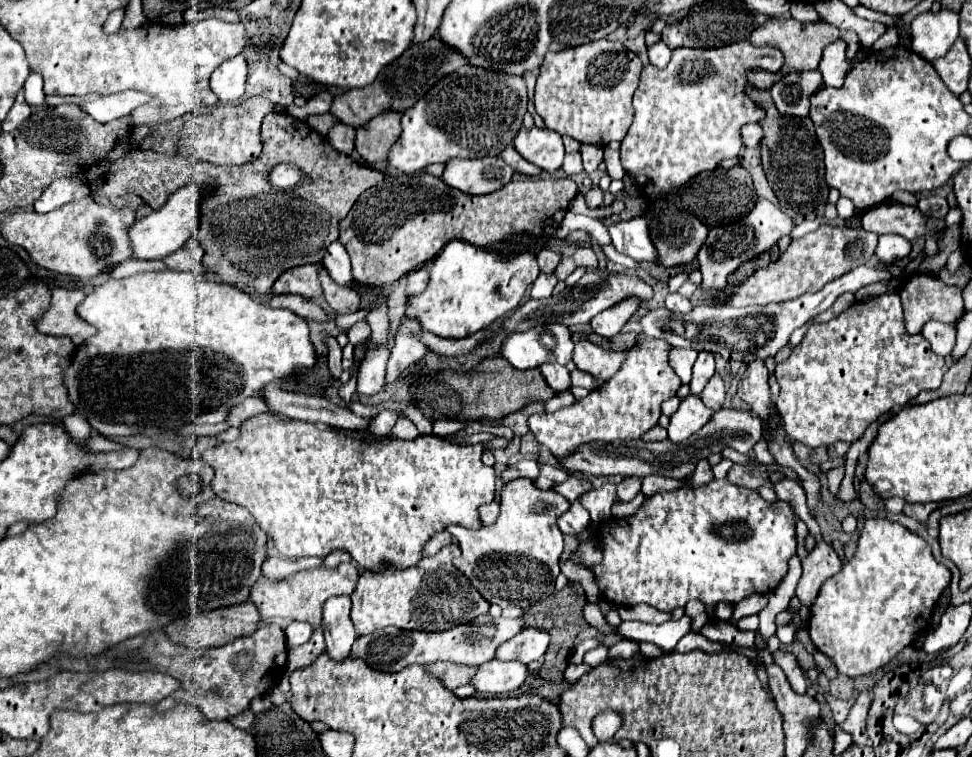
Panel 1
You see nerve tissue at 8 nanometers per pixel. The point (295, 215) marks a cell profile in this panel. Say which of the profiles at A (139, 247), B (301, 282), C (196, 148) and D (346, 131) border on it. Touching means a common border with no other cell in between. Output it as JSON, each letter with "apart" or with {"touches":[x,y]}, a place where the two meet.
{"A":{"touches":[176,191]},"B":{"touches":[289,269]},"C":{"touches":[233,164]},"D":{"touches":[335,147]}}

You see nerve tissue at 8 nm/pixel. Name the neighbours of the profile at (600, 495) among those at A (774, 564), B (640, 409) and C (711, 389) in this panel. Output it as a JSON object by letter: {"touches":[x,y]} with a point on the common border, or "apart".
{"A":{"touches":[603,520]},"B":"apart","C":"apart"}

